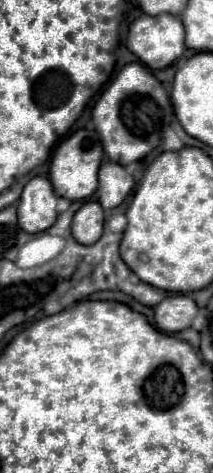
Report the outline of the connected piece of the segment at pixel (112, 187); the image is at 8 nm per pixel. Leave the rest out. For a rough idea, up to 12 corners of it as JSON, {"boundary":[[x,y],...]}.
{"boundary":[[102,163],[96,195],[118,207],[134,187],[122,165]]}

